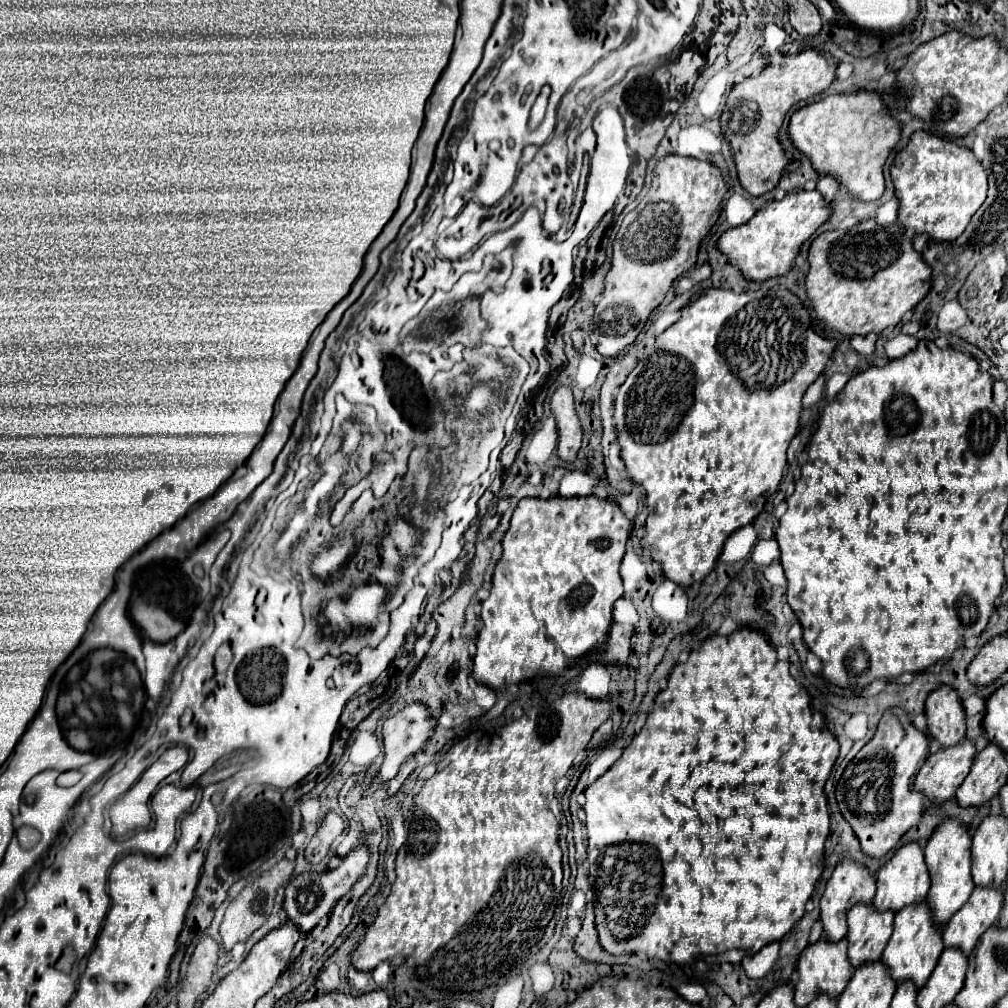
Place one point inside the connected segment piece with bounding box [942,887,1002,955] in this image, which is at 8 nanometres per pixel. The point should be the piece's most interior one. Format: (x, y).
(980, 911)

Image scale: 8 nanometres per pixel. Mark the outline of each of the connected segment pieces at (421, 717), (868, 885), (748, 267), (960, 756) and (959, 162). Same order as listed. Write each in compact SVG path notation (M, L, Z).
M422 703L406 705L396 715L388 717L382 727L384 737L384 763L376 779L386 785L392 781L400 767L420 753L432 735L430 713Z
M842 859L832 877L828 879L826 883L826 891L822 895L822 901L820 901L820 919L824 923L824 937L826 939L842 939L846 935L846 911L850 907L854 907L856 903L872 903L874 899L874 893L876 893L876 877L868 871L868 867L852 861L852 859Z
M818 191L788 193L782 199L770 201L764 211L758 211L748 223L728 229L720 235L716 247L736 265L748 281L766 281L790 271L800 245L830 217L830 205Z
M968 737L954 747L942 747L930 755L916 775L916 789L934 803L954 797L958 785L968 775L976 757L976 743Z
M916 131L906 147L896 153L890 175L900 201L900 225L916 235L928 235L932 241L954 241L962 235L976 209L984 203L988 189L986 171L970 149L924 131Z

